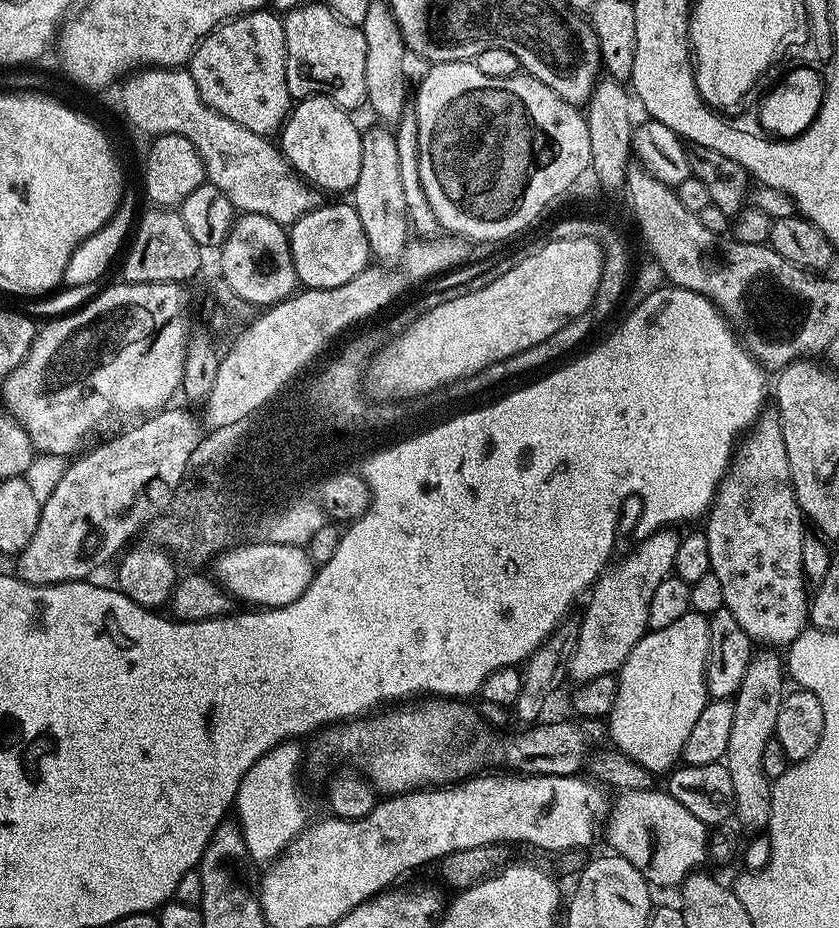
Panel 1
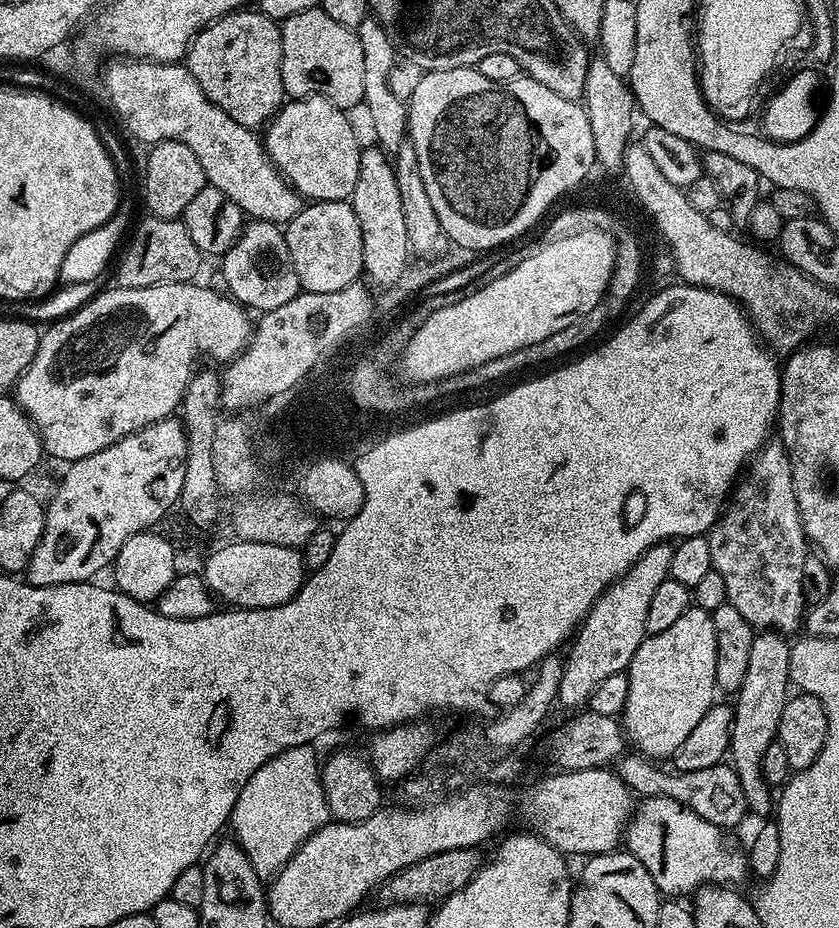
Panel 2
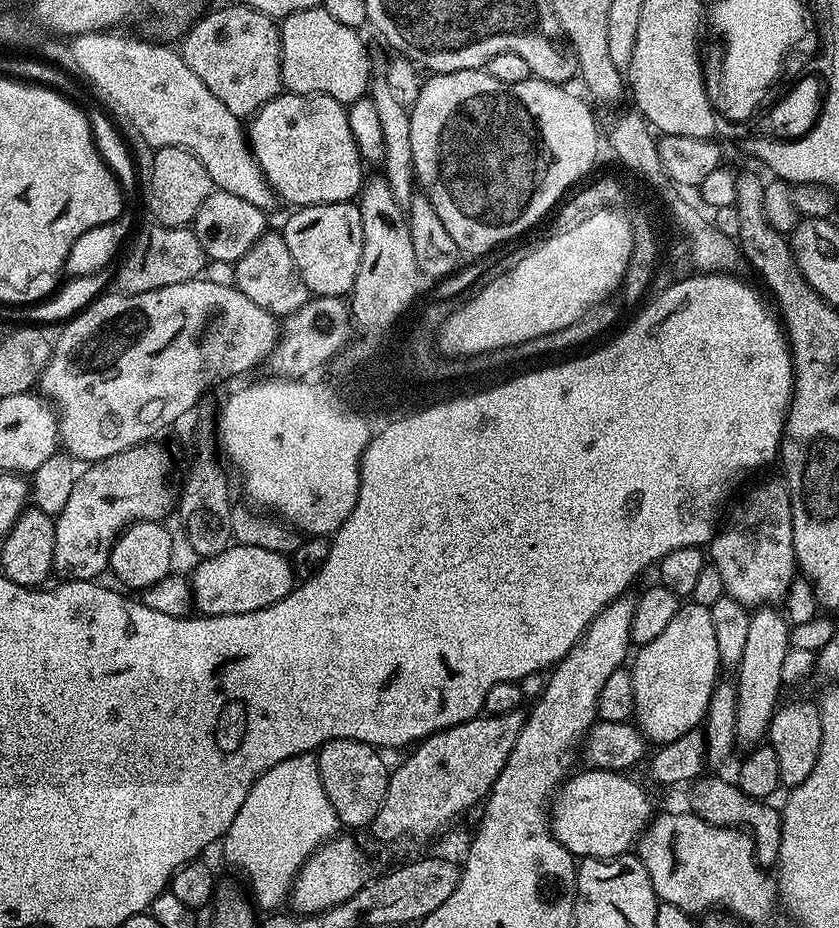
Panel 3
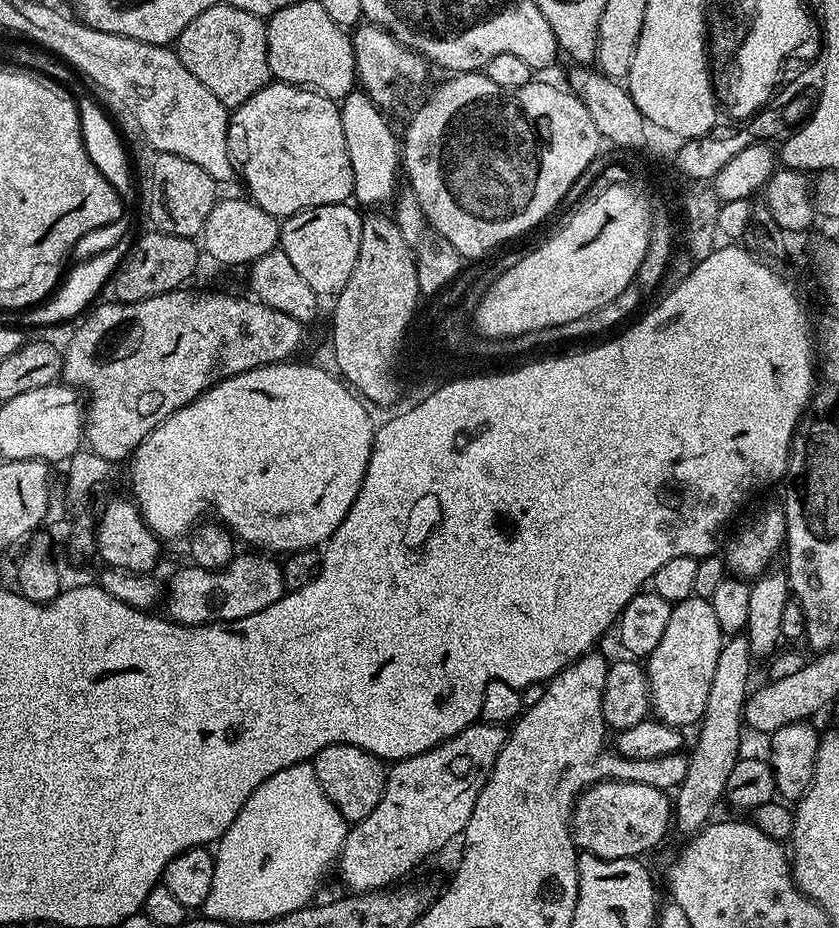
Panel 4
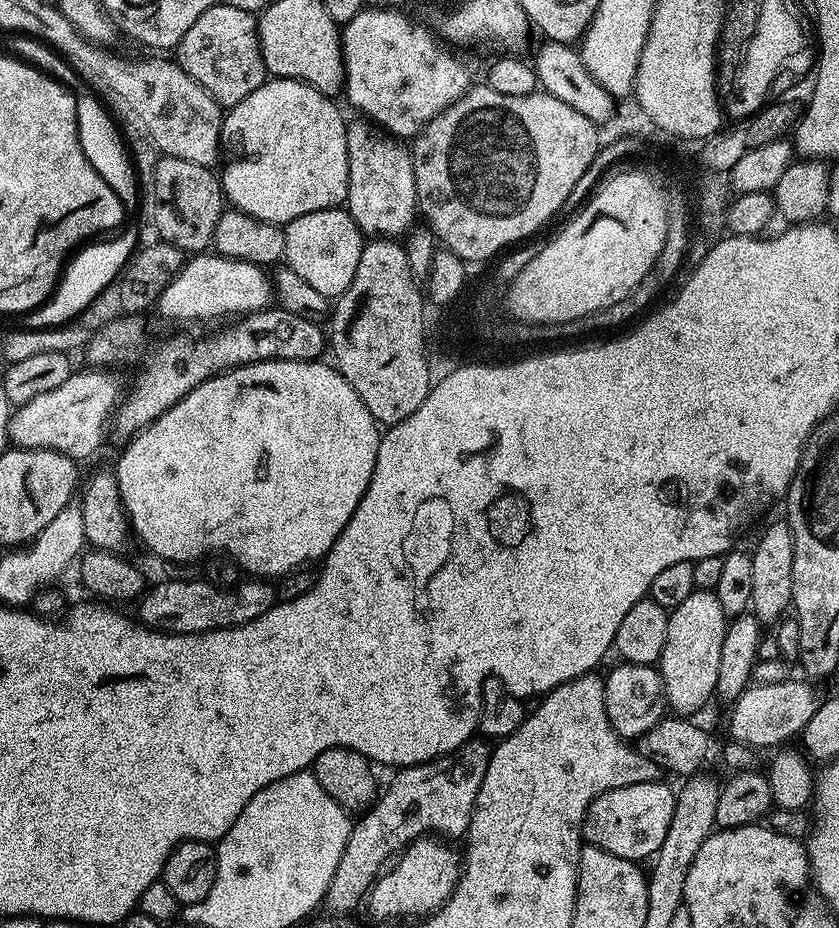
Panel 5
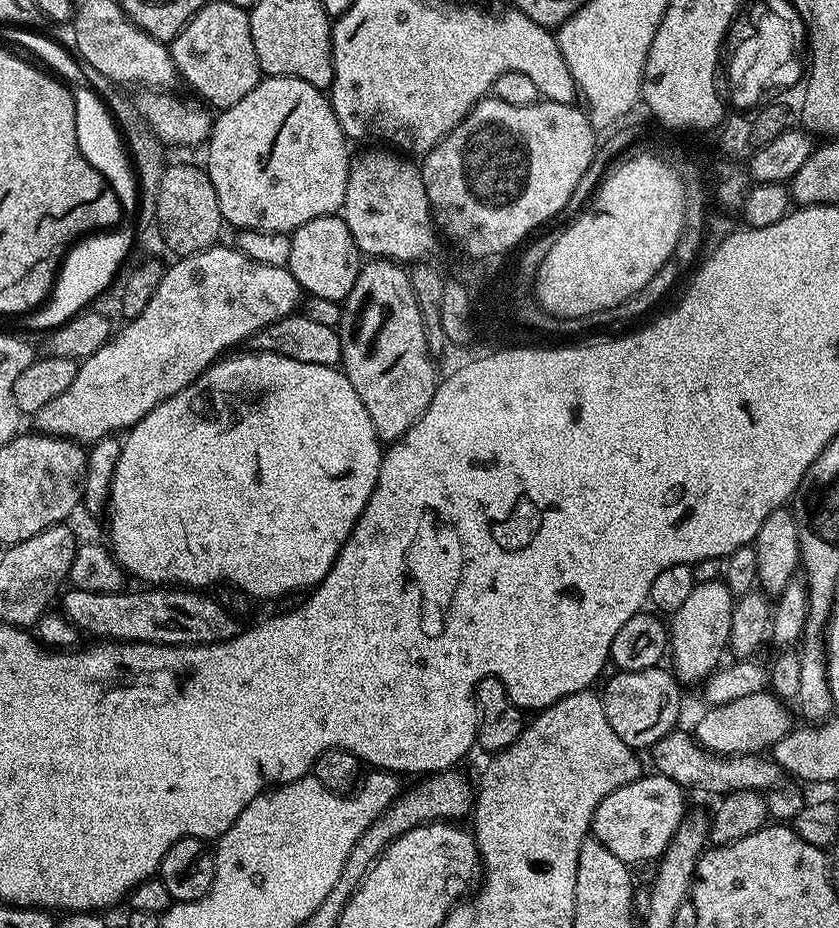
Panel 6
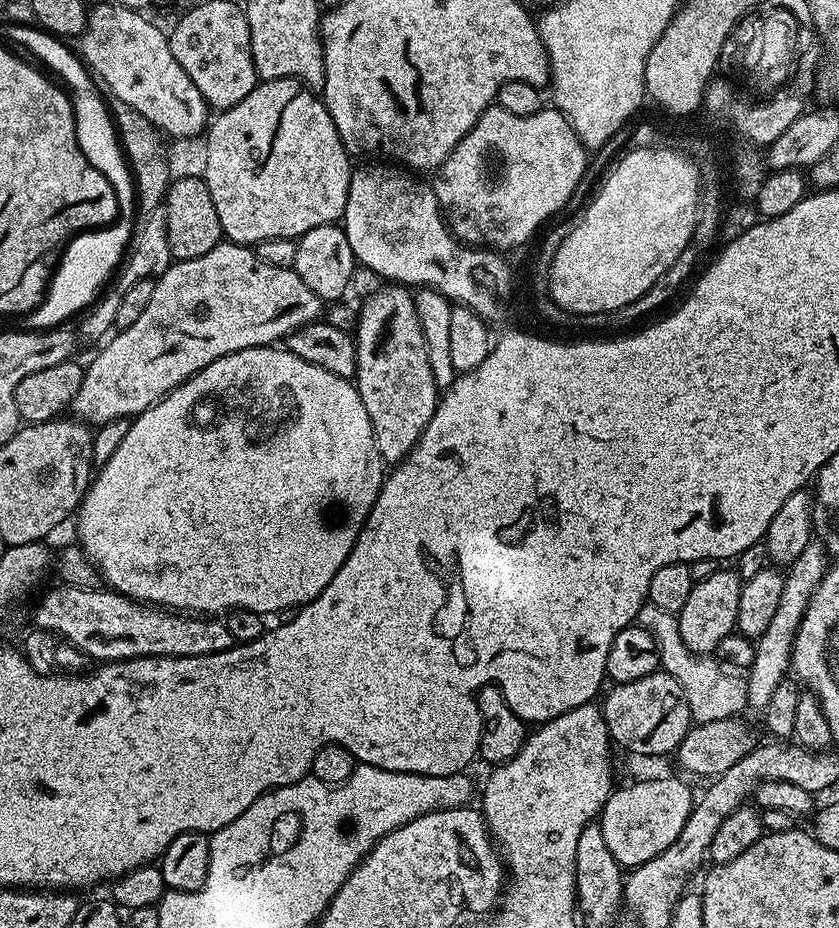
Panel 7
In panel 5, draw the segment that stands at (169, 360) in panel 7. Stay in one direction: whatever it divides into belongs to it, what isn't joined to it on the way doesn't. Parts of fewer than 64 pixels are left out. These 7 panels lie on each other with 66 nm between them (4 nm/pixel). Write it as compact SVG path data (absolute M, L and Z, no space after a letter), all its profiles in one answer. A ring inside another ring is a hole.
M196 254L191 257L181 268L170 286L162 290L158 301L158 309L168 320L173 320L176 324L212 324L215 320L227 321L229 318L239 318L249 316L251 312L261 312L269 307L274 300L274 280L268 276L263 267L259 264L242 262L241 260L231 260L228 256L219 254ZM112 370L73 371L62 386L46 390L38 398L19 405L8 424L8 438L18 448L45 448L61 452L77 462L83 462L100 448L104 440L104 427L110 421L122 399L120 380Z

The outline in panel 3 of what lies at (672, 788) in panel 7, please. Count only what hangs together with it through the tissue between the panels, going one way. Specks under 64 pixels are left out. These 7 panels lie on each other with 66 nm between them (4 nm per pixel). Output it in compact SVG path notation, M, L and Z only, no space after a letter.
M588 768L569 775L560 785L550 809L552 837L576 858L609 860L625 855L644 835L654 815L652 804L640 784L623 772Z

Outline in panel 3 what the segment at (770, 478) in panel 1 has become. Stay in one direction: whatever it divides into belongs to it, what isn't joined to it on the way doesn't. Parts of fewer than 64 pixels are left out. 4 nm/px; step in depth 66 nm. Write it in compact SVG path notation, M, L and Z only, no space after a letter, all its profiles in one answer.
M780 480L764 482L752 489L748 496L738 501L736 505L734 504L731 505L731 508L733 507L732 513L730 513L730 508L722 527L710 541L711 567L716 568L718 574L722 574L725 593L733 596L745 608L755 610L775 605L777 602L783 601L784 597L788 595L792 582L798 576L796 555L794 554L792 511L790 510L787 485Z

